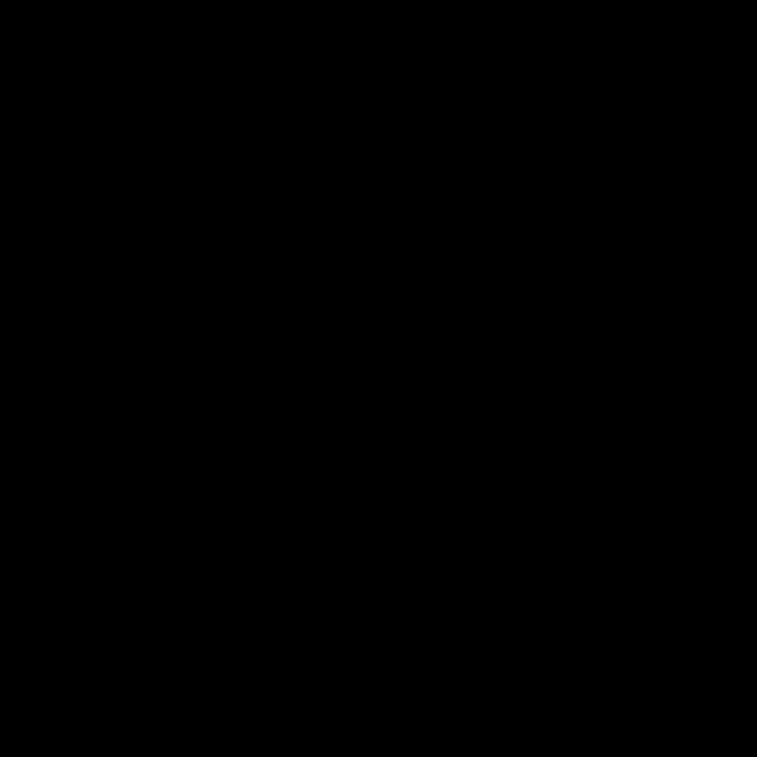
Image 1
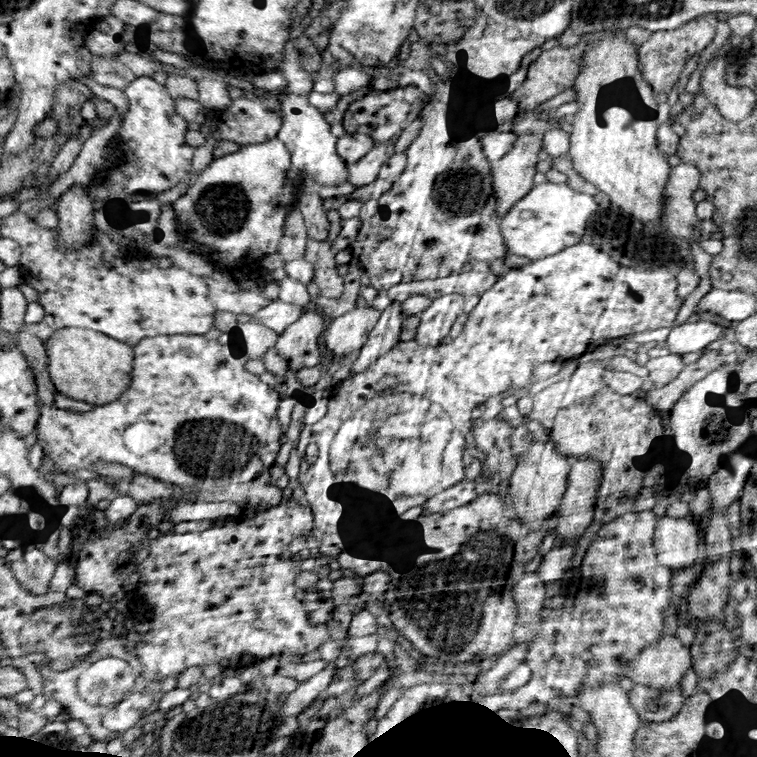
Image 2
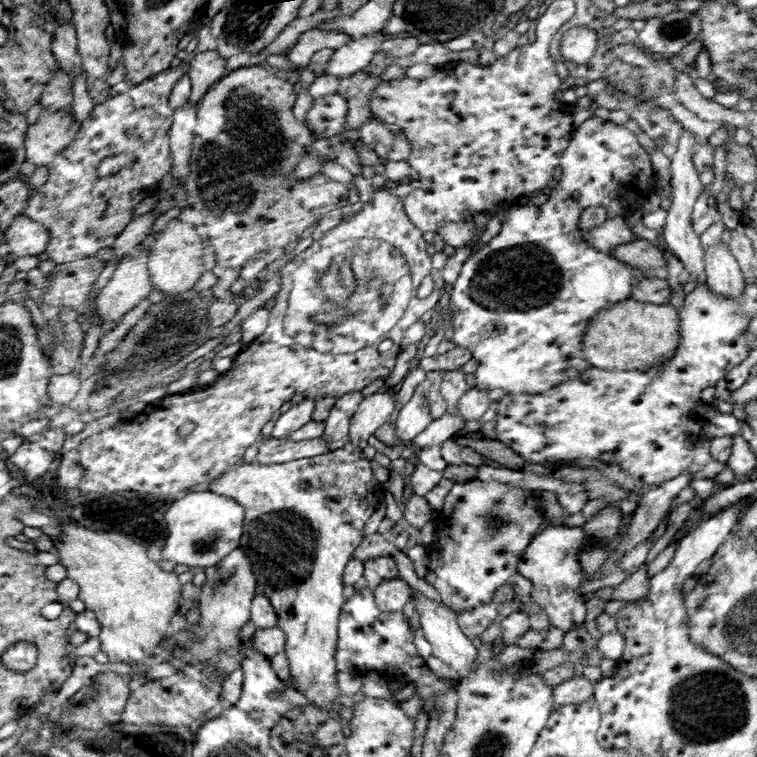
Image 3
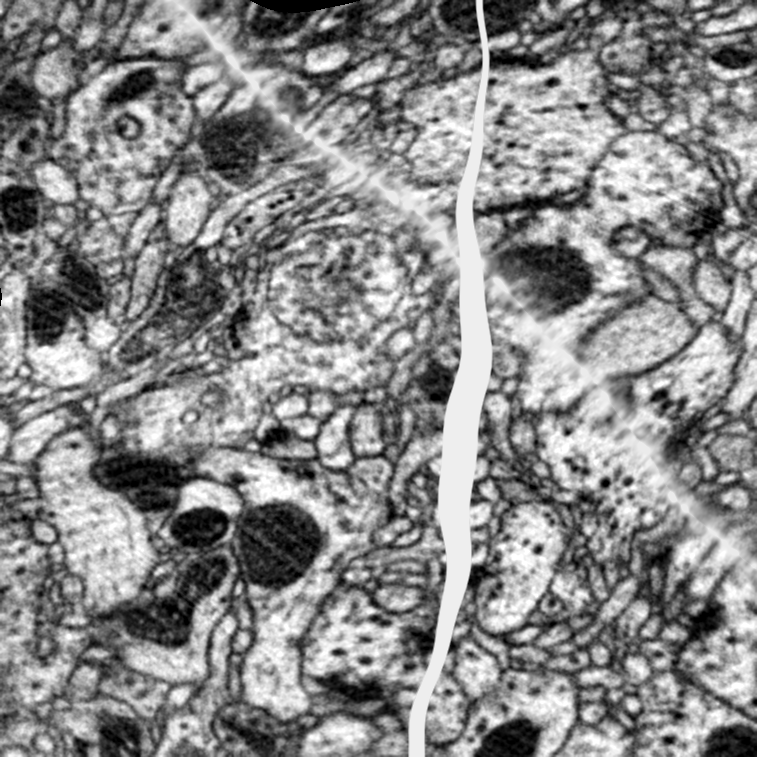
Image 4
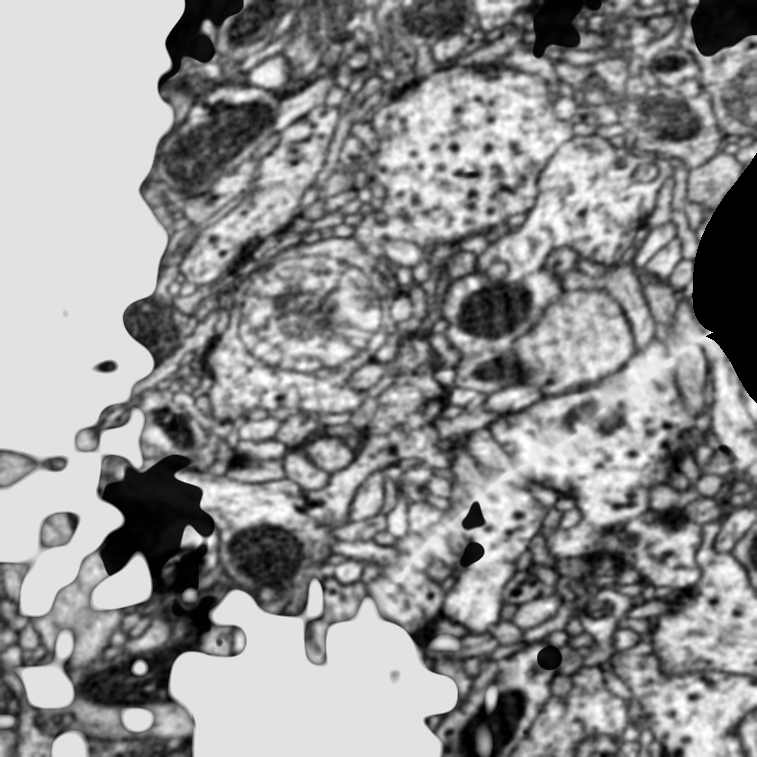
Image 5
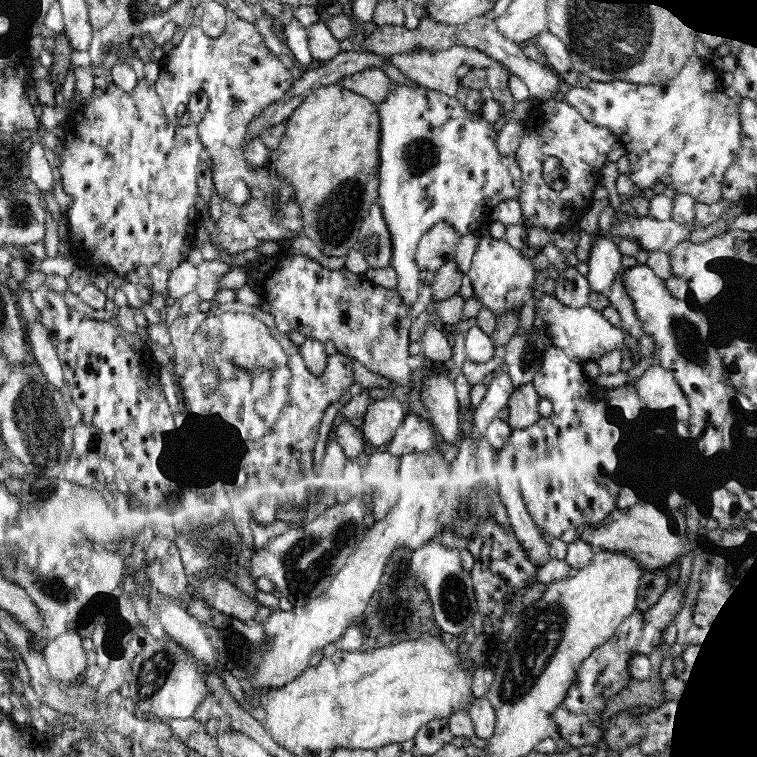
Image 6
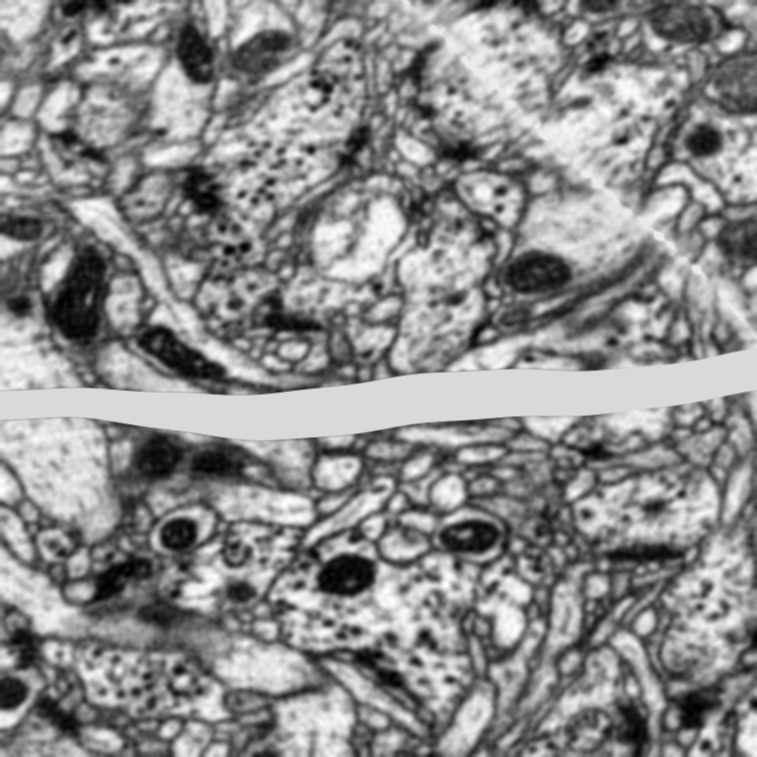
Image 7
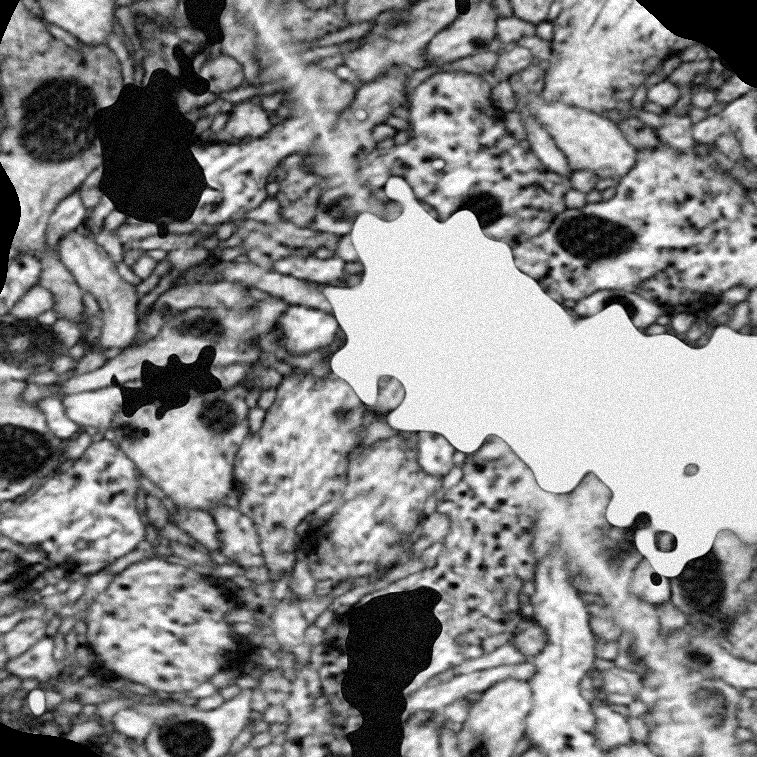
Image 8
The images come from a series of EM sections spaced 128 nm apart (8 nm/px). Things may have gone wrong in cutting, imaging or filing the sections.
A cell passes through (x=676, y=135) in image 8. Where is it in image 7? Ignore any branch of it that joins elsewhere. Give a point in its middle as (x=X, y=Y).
(x=187, y=747)

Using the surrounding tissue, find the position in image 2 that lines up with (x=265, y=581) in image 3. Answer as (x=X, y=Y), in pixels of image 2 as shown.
(x=482, y=165)

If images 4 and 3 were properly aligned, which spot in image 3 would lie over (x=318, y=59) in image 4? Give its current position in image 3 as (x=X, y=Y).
(x=287, y=55)

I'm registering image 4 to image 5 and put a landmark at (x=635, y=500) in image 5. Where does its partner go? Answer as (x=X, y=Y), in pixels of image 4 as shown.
(x=639, y=503)

